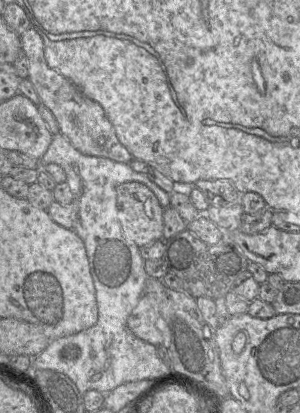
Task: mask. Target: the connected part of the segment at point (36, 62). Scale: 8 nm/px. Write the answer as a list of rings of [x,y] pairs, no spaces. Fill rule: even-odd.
[[[29,28],[20,35],[20,39],[22,54],[29,62],[28,79],[33,84],[41,104],[49,109],[56,119],[59,132],[71,142],[74,148],[85,155],[130,163],[133,157],[117,138],[115,129],[102,106],[86,97],[69,79],[47,64],[41,35],[34,28]]]

